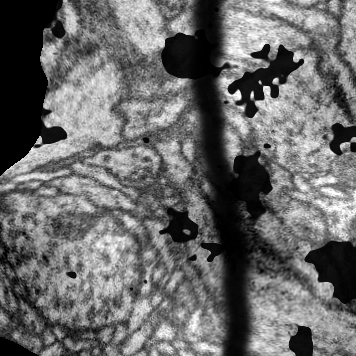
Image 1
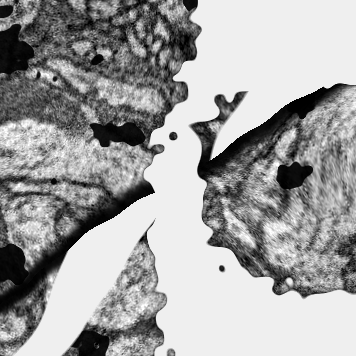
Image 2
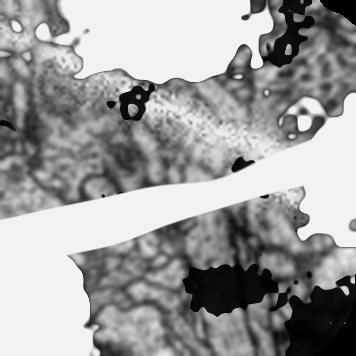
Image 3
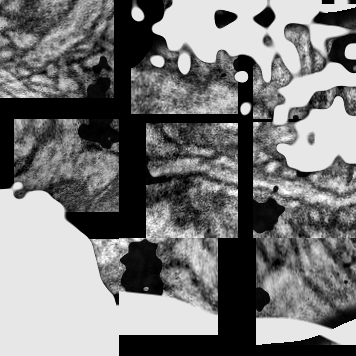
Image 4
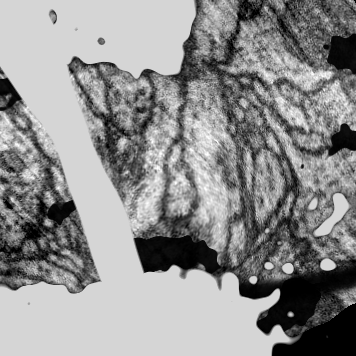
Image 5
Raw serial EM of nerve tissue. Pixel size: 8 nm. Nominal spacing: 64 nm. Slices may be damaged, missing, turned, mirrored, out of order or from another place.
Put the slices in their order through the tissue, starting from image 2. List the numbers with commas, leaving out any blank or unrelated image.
2, 1, 5, 4, 3

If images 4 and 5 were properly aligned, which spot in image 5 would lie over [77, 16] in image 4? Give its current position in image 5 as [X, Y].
[42, 273]

